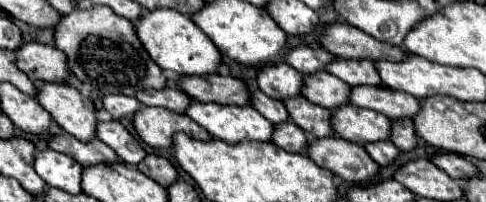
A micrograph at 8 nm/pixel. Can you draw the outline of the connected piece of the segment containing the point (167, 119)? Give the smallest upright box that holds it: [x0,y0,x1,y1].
[133,106,213,148]

